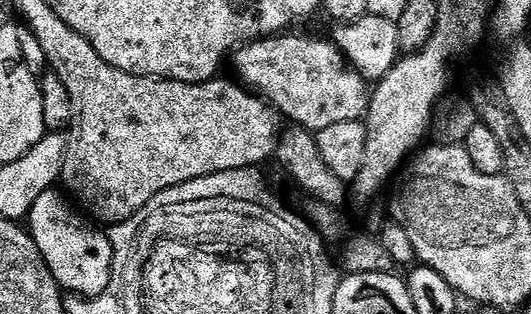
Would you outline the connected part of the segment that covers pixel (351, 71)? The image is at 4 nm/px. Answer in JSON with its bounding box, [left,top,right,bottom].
[233,33,371,133]

